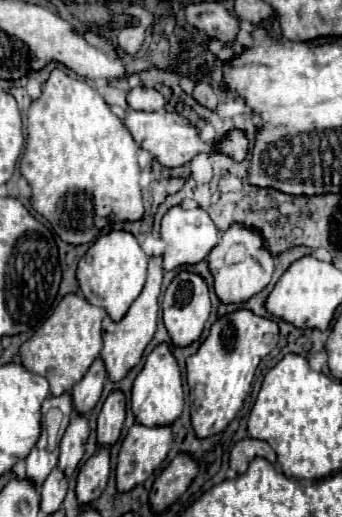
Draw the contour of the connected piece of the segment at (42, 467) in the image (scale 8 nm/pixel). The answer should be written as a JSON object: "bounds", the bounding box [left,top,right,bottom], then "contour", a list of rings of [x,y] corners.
{"bounds":[27,432,59,486],"contour":[[[41,432],[39,442],[33,446],[33,450],[27,456],[27,478],[33,480],[37,486],[43,484],[43,480],[49,476],[49,472],[57,466],[59,450],[47,450],[47,434]]]}

